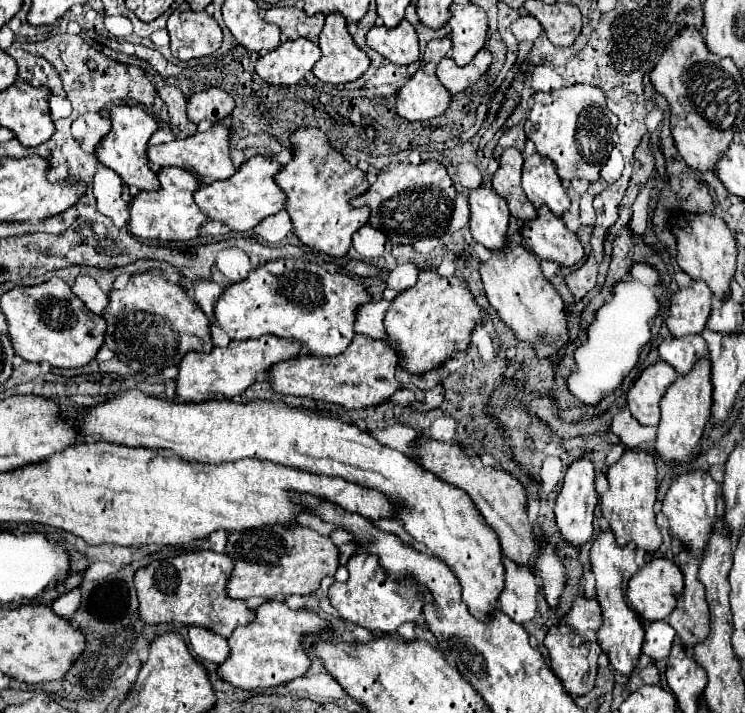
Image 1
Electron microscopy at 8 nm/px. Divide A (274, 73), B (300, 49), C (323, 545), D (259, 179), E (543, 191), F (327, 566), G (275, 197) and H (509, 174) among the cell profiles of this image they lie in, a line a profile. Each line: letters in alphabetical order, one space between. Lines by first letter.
A B
C F
D G
E
H

